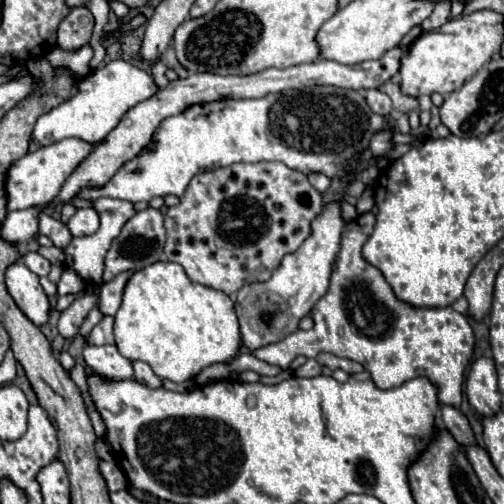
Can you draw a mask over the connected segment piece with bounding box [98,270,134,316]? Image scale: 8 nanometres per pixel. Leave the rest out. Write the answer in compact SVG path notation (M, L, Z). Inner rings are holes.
M134 270L120 272L120 276L116 276L112 282L106 282L102 286L100 298L98 298L98 304L100 304L100 312L102 314L108 314L108 316L114 316L116 314L116 310L120 308L120 302L122 302L122 294L124 294L126 282L130 280L132 274L134 274Z

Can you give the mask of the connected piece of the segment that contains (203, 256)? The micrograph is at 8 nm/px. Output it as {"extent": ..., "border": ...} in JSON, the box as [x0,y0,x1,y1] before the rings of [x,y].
{"extent":[164,162,322,294],"border":[[[282,162],[232,164],[194,176],[180,196],[180,204],[166,210],[166,244],[164,254],[168,262],[182,264],[188,278],[202,286],[236,294],[244,284],[266,282],[280,266],[286,254],[296,252],[312,234],[312,222],[322,212],[322,194],[312,188],[308,176],[288,168]]]}

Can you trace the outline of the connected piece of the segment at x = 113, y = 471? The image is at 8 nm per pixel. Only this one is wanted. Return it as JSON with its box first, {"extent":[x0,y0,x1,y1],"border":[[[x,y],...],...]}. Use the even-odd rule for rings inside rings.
{"extent":[100,462,128,492],"border":[[[102,462],[102,464],[100,464],[100,472],[102,472],[102,476],[104,476],[110,492],[126,490],[126,488],[128,488],[126,474],[120,470],[120,466],[118,466],[116,462]]]}

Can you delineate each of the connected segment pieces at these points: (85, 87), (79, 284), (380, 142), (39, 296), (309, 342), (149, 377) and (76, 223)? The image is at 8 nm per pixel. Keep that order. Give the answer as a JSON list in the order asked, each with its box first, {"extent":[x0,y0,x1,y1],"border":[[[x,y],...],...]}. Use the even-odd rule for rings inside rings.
[{"extent":[32,58,158,146],"border":[[[118,58],[114,62],[104,64],[98,70],[92,70],[84,78],[80,78],[78,94],[74,98],[66,100],[64,104],[56,106],[52,112],[42,114],[34,126],[32,138],[42,146],[54,144],[54,142],[70,138],[70,136],[82,138],[88,142],[102,142],[106,138],[106,134],[120,122],[120,118],[132,106],[136,106],[140,100],[150,98],[156,92],[158,92],[158,88],[150,74],[146,74],[144,70],[136,68],[134,64]]]},{"extent":[58,268,84,296],"border":[[[66,268],[60,282],[58,282],[58,294],[64,296],[64,294],[74,294],[74,292],[80,292],[84,288],[84,280],[80,280],[80,276],[76,272],[72,272],[72,268]]]},{"extent":[370,130,390,156],"border":[[[384,130],[380,134],[376,134],[372,138],[372,144],[370,144],[370,150],[376,154],[376,156],[384,156],[390,152],[390,134]]]},{"extent":[6,262,50,326],"border":[[[16,262],[6,270],[6,288],[18,308],[36,326],[44,326],[50,320],[50,300],[38,282],[38,276],[22,262]]]},{"extent":[252,212,474,408],"border":[[[366,212],[346,224],[330,288],[312,310],[312,330],[298,330],[276,344],[254,350],[252,354],[268,364],[288,368],[300,354],[316,358],[318,352],[330,352],[360,362],[372,374],[378,388],[396,388],[406,380],[426,376],[438,386],[438,400],[458,408],[462,402],[464,370],[474,350],[474,332],[466,316],[450,306],[416,310],[394,296],[382,272],[362,258],[362,246],[372,234],[374,222],[374,214]]]},{"extent":[134,360,162,388],"border":[[[136,360],[134,362],[134,378],[140,380],[142,384],[148,384],[148,388],[160,388],[162,386],[162,380],[152,372],[152,368],[142,362],[142,360]]]},{"extent":[68,208,98,236],"border":[[[80,208],[68,220],[68,230],[72,236],[86,236],[98,230],[98,212],[94,208]]]}]

